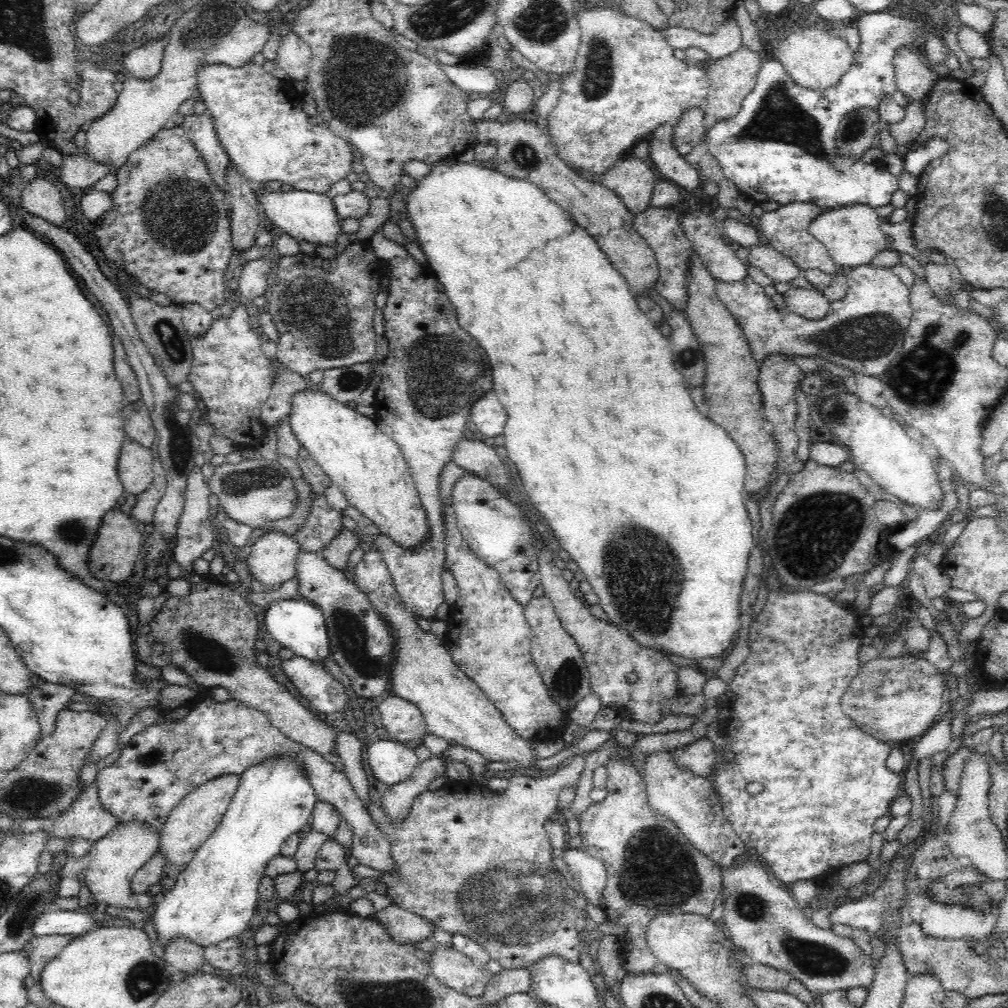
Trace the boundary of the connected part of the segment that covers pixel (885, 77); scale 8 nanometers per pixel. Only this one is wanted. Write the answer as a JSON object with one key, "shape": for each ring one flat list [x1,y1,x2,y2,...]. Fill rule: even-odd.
{"shape":[[884,11,863,14,858,20,860,50,853,56,852,66,842,75,836,86,823,91,806,89,790,79,780,61,764,61,757,72,756,84,744,96,738,114,716,121,708,128,704,136,708,153,718,161,724,176,755,203,769,200,779,205,808,203,822,210,854,204,869,204,872,208,878,208,888,203,892,192,899,188,898,177,886,169,882,160,866,164,858,158,853,158,851,154,839,154,836,135,843,116,850,110,864,106,877,107,884,94,893,95,896,92,894,54,901,47,919,47,914,32,921,24,914,22,912,18,892,16]]}

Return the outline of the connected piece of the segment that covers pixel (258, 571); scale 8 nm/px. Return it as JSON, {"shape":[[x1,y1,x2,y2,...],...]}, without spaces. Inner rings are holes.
{"shape":[[270,531,252,542,247,564,258,582,273,589,285,580,296,577,295,562,300,551,301,546,293,536]]}

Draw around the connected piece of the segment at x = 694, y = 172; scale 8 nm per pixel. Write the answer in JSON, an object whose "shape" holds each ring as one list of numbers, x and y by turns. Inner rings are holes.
{"shape":[[664,122,652,132,651,139,647,140,648,156,652,158,663,180,684,186,688,190,696,190,701,184,701,172,697,167,686,163,683,155,672,146,674,125,675,122]]}

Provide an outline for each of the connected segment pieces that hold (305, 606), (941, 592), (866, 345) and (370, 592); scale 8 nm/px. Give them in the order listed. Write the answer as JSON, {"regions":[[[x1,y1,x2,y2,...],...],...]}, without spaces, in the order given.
{"regions":[[[280,599,270,602,270,606,265,607,264,623,268,633,274,640,282,644,283,649,291,651,295,656,302,656,308,660,322,660,330,654,328,647,328,633,326,633,326,623,320,609,305,599]],[[927,551,918,553,910,563,911,570,919,576,925,594,930,600,945,597,946,590,951,586,948,575,938,566,934,566,927,557]],[[869,264,852,267,846,274,846,281,846,298,831,302,828,314,818,320,808,320,799,314,778,310,772,298,766,295,765,288,748,274,739,282,722,282,715,279,715,290,717,298,726,305,736,323,740,325,748,339,751,355,759,365,764,364,770,356,784,356,794,361,794,357,817,355,826,362,850,369,854,374,880,377,902,351,904,335,912,317,909,288,895,276,890,267,874,268]],[[368,551,352,569,351,578,355,580,360,592,369,596,373,608,393,630,397,642,397,663,394,663,391,670,391,690,394,690,396,697,412,702,422,711,429,733,449,743,476,750,487,761,516,762,516,772,539,776,542,771,535,766,535,762,540,759,535,757,538,754,536,746,532,747,538,741,520,737,506,723,506,718,502,717,492,700,456,666,442,639,418,629,414,617,405,608,393,585,383,556,378,551]]]}

